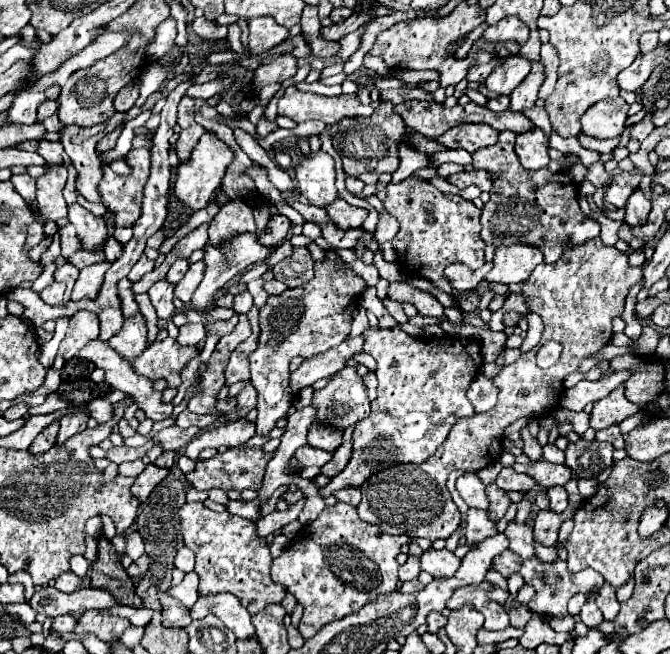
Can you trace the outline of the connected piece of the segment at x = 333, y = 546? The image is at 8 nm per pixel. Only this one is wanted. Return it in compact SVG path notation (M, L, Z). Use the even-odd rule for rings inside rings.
M338 502L336 506L328 506L312 524L304 526L296 538L292 540L290 548L284 550L278 558L272 562L272 580L286 586L290 594L296 596L296 600L304 608L304 618L300 620L300 634L302 638L312 638L324 624L344 618L352 612L358 612L366 602L372 602L374 598L382 594L392 594L396 590L398 582L398 568L396 556L400 554L400 546L408 542L408 536L390 536L382 534L378 526L372 526L364 520L360 520L354 506L346 502Z

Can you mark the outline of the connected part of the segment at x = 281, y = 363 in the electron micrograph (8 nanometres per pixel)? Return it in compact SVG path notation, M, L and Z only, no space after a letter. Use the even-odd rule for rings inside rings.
M326 250L324 264L314 266L314 276L300 288L290 288L280 296L270 296L266 306L260 308L260 340L258 348L250 354L250 376L258 390L258 420L256 434L268 436L276 420L286 416L294 396L288 390L290 360L294 356L314 356L338 346L350 334L352 312L358 306L356 296L366 288L364 280L352 270L336 268L336 254Z

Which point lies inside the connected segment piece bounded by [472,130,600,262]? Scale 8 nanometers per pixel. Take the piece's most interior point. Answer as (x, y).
(540, 208)

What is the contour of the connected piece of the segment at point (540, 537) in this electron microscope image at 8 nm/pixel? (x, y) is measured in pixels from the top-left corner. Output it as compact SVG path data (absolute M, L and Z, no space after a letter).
M568 508L562 514L554 514L552 510L540 510L534 520L534 540L542 546L556 546L558 528L566 518L570 518L576 510Z

